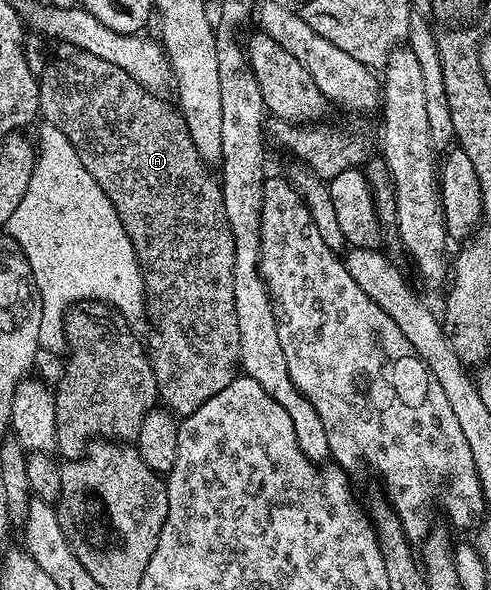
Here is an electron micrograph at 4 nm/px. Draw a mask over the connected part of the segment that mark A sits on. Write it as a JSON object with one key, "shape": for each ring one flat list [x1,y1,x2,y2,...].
{"shape":[[81,47,59,48,61,51,56,56,49,58,44,64,43,71,39,72,40,84,40,115,45,124,62,129,66,133,66,141,74,145,82,165,86,165,86,173,98,181,102,193,110,197,110,201,130,241,136,250,136,256,140,262,140,272,144,278,144,293,146,296,146,311,152,315,152,323,156,326,156,335,160,338,160,352,151,356,152,372,156,378,156,389,163,406,167,410,183,417,194,413,214,393,222,393,226,385,230,385,232,379,237,378,238,364,240,361,240,330,238,329,238,313,236,312,236,298,234,297,234,233,230,229,230,221,226,221,226,209,222,205,222,193,219,182,214,178,209,168,198,157,198,149,194,149,194,141,184,124,184,117,171,102,163,103,159,94,148,91,126,69,118,69,118,65,110,65,110,61,102,61,102,57,94,57,94,53,86,53]]}

